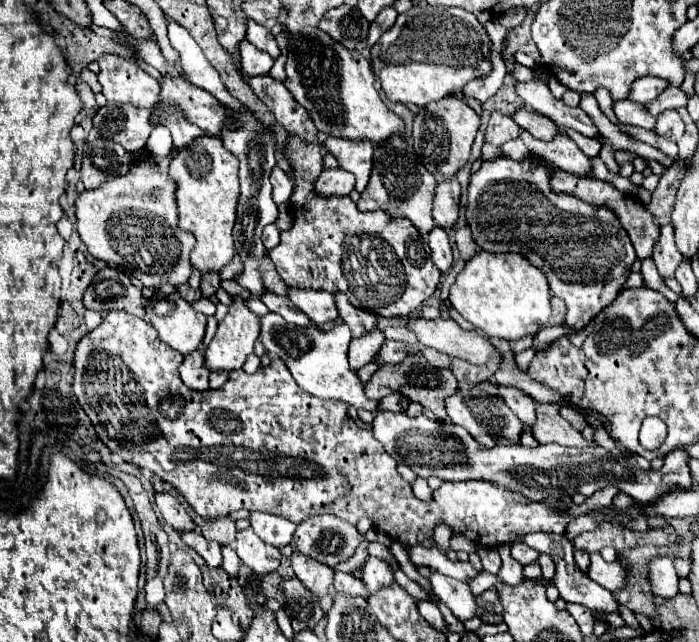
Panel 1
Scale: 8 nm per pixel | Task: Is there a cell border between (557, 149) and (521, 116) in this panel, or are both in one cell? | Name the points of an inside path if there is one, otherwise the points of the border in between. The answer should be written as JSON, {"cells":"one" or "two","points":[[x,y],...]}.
{"cells":"two","points":[[524,132],[530,133],[534,138],[537,138],[538,140],[551,142],[551,139],[554,139],[555,135],[558,134],[560,130]]}

